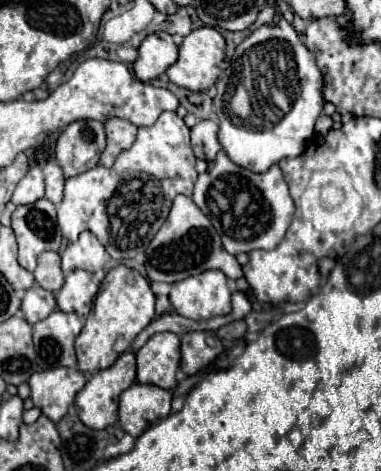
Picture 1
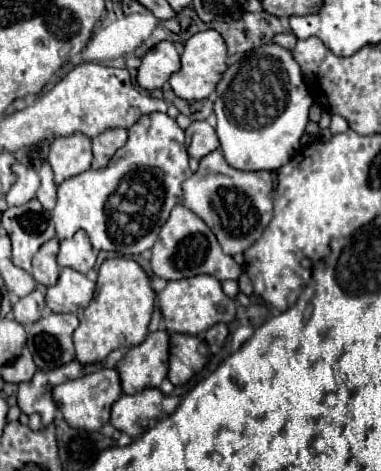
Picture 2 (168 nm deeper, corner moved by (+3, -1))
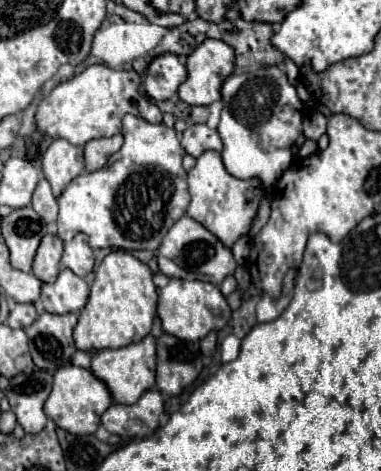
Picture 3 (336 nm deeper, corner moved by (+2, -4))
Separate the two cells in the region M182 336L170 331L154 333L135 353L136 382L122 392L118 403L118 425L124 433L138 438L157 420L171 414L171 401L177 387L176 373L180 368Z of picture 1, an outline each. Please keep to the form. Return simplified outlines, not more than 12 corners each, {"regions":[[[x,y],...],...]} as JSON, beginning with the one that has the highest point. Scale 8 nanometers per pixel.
{"regions":[[[154,333],[135,353],[136,382],[174,391],[182,336]],[[134,382],[118,425],[138,438],[171,414],[174,391]]]}

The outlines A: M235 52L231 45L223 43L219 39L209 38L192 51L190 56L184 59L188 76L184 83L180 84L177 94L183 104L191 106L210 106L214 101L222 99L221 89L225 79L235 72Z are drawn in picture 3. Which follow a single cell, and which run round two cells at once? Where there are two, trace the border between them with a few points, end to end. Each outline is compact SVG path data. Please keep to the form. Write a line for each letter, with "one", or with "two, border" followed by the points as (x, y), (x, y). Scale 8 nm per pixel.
A: one

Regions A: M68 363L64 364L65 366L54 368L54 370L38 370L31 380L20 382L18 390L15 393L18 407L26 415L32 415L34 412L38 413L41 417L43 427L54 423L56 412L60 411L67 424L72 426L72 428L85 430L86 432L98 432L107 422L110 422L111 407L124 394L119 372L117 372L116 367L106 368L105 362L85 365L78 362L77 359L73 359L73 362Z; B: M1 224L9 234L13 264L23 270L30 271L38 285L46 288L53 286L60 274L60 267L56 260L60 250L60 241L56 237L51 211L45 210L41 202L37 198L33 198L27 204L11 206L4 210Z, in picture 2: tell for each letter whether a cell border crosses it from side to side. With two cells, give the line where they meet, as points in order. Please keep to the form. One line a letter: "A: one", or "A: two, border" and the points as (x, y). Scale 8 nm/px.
A: two, border (105, 368), (59, 383), (51, 391), (58, 410)
B: two, border (55, 237), (45, 242), (33, 255), (30, 270)

